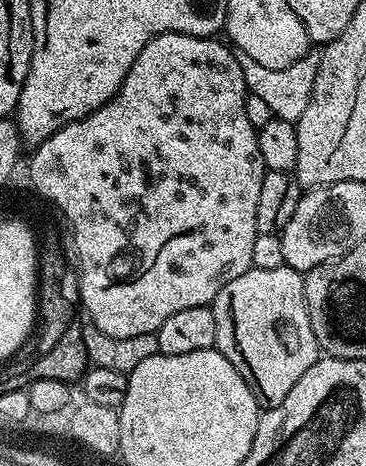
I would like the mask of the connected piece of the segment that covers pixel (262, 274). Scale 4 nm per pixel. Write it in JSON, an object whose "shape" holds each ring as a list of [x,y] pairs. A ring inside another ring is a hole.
{"shape":[[[249,268],[239,278],[227,282],[223,290],[212,302],[212,310],[215,314],[215,334],[217,351],[223,353],[227,362],[243,374],[247,386],[255,395],[258,401],[266,409],[279,406],[287,394],[291,394],[291,386],[315,366],[315,362],[322,355],[321,348],[315,338],[315,330],[311,330],[311,318],[307,314],[305,305],[305,277],[294,268],[276,268],[275,270],[259,270]]]}

